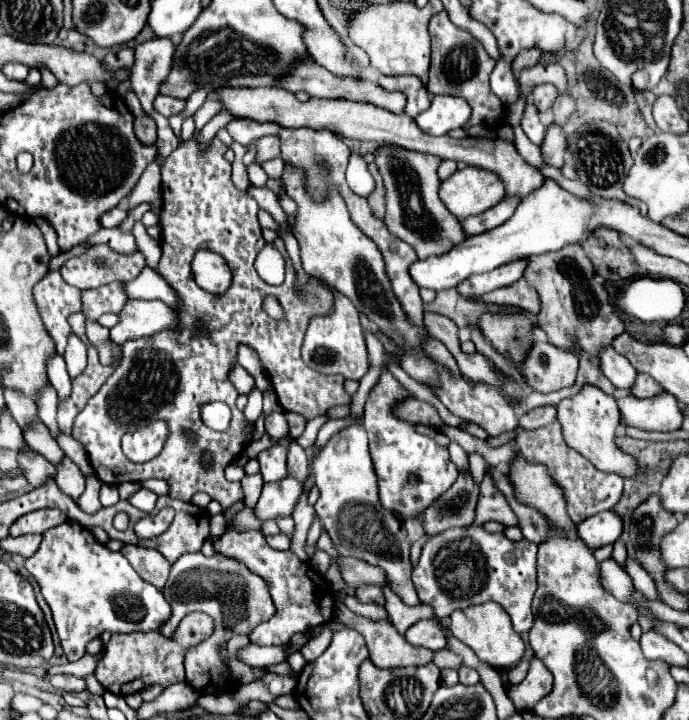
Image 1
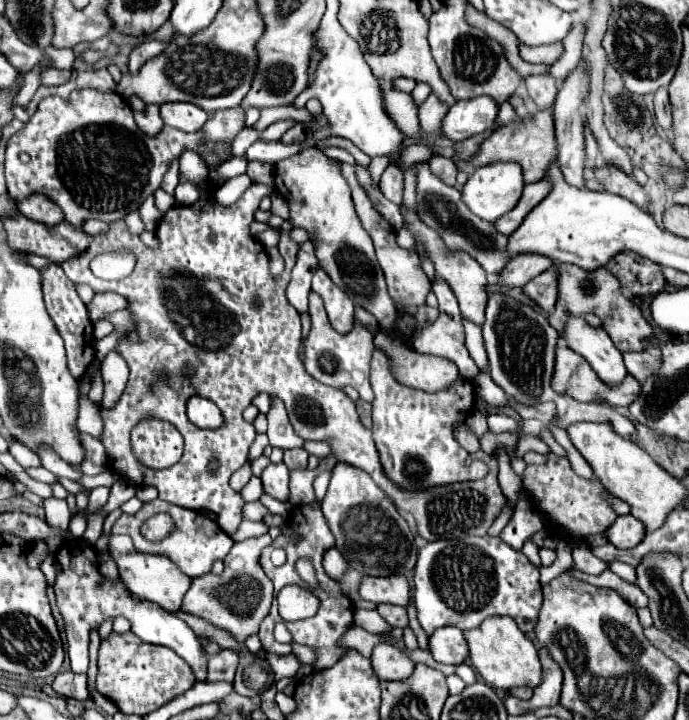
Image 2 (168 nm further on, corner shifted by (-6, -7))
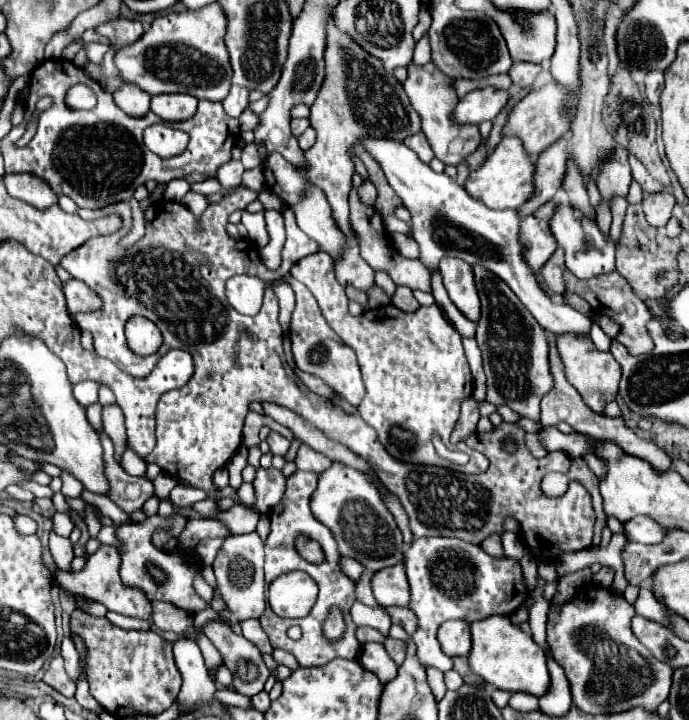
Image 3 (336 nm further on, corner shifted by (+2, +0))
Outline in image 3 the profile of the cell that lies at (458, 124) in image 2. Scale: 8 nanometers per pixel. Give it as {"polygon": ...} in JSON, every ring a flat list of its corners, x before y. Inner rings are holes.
{"polygon":[[474,89,458,101,452,119,456,125,480,125,482,121,492,121,508,105,508,99,510,93,502,89]]}

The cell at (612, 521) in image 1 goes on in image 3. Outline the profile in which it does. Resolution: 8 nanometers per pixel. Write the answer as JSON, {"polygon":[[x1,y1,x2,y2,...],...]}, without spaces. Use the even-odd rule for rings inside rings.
{"polygon":[[634,517,626,523,622,523,626,539,634,543,646,543,646,545,656,545,664,537,664,529,652,521,650,517]]}

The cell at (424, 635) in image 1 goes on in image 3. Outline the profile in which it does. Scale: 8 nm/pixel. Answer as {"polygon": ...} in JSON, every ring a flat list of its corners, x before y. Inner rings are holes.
{"polygon":[[446,621,438,627,438,643,448,657,468,655,470,625,466,621]]}

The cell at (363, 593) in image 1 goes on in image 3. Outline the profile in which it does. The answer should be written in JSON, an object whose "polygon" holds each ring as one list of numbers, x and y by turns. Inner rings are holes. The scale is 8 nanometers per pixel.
{"polygon":[[386,607,386,613,390,615,392,623,404,627,404,631,406,631,408,635,414,633,414,629,416,629,416,619,414,619,414,613,412,613,410,609,406,609,406,607]]}

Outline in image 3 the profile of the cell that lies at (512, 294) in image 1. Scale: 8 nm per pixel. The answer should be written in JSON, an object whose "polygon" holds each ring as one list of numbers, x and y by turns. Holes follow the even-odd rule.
{"polygon":[[556,249,554,255,540,269,540,275,542,275,544,283,546,283,546,287,552,293,558,293,558,295,564,293,564,281,562,281,564,269,566,269,566,265,564,265,564,253,562,253,562,249]]}

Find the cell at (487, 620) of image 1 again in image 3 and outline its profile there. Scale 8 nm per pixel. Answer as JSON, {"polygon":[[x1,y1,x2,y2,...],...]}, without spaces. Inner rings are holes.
{"polygon":[[486,617,482,621,470,623,472,631,472,649,468,655,470,669,480,675,486,683,496,685,504,691,526,691,536,697,544,695,550,685,550,675,546,669,546,655,534,643,532,637,526,637,522,629,510,623,508,617]]}

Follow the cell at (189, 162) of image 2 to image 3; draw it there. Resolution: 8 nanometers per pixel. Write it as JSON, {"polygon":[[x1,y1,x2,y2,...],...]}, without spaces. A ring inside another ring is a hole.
{"polygon":[[174,179,166,185,166,191,164,191,164,199,166,201,182,201,182,197,190,191,190,185,186,185,186,181,182,179]]}

